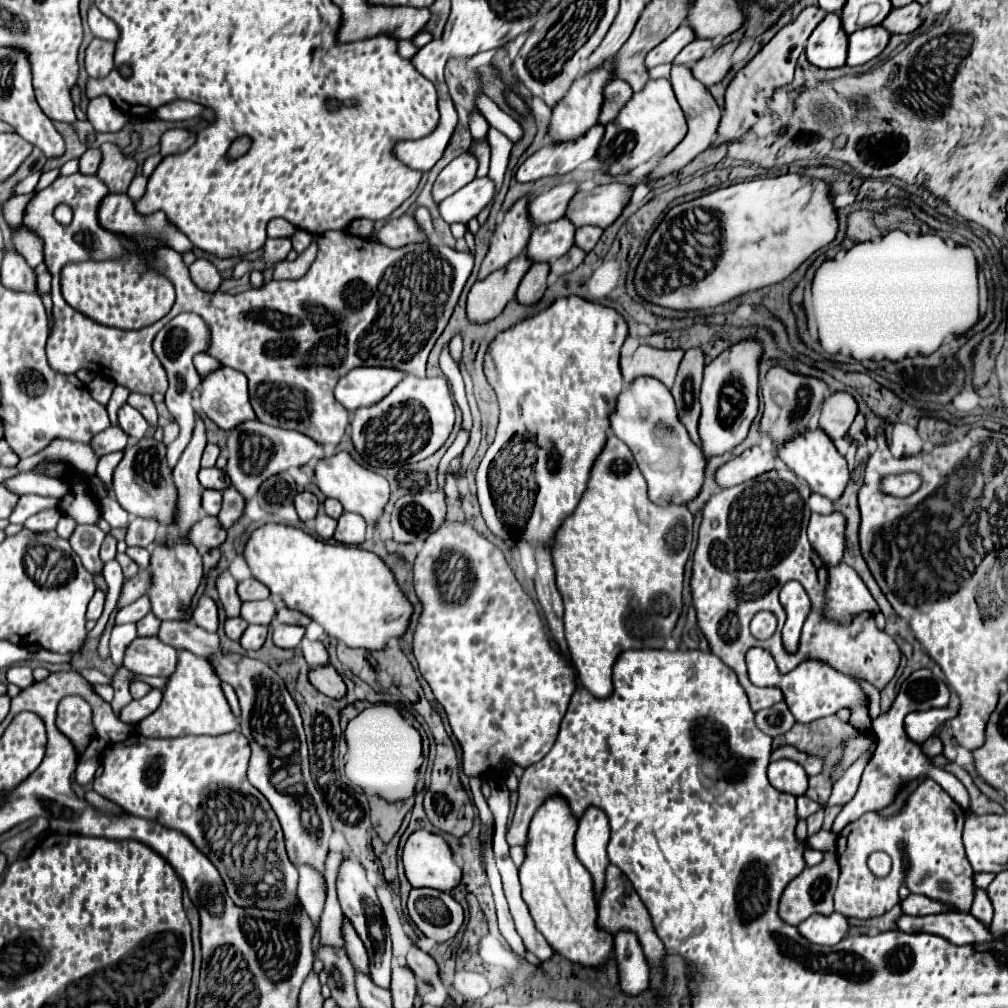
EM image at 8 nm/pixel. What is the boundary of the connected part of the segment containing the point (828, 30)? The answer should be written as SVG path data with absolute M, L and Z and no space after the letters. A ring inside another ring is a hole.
M827 13L827 17L811 33L805 53L809 63L815 67L835 69L845 65L847 43L849 37L841 25L841 19L835 13Z

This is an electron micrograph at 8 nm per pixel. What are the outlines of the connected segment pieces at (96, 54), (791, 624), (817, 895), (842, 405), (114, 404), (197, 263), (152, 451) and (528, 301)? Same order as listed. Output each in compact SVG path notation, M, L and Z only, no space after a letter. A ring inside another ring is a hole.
M93 39L85 55L85 67L89 77L97 77L97 79L107 77L109 71L114 68L113 53L115 53L115 43Z
M789 581L783 585L779 593L779 601L787 613L787 621L783 625L783 643L789 651L795 651L799 641L797 635L801 633L801 627L811 609L811 603L807 599L805 589L797 581Z
M829 851L829 855L825 855L825 859L815 865L815 867L805 867L801 871L801 875L797 875L783 891L781 895L781 919L787 921L789 925L799 925L801 921L805 921L809 915L813 913L823 913L823 915L831 915L833 911L833 891L837 887L837 859L835 855Z
M833 393L823 403L819 417L819 429L823 429L831 441L837 441L847 435L853 419L857 415L857 403L849 393Z
M116 385L109 403L106 407L111 425L118 425L117 413L118 410L127 402L130 394L129 389L121 385Z
M195 259L189 267L191 279L203 291L217 291L221 285L221 275L209 259Z
M141 439L139 443L125 449L121 463L113 473L113 493L119 505L135 517L153 517L159 525L171 525L177 515L177 485L165 457L165 445L155 439Z
M535 263L531 267L533 269L529 269L525 273L525 277L523 277L523 281L519 283L519 289L517 289L515 299L521 305L533 305L545 293L545 279L549 275L549 265L547 263Z

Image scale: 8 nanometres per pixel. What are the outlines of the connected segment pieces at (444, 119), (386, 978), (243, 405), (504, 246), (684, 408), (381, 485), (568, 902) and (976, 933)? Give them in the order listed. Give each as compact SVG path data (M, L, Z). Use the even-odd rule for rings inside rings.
M450 96L438 100L438 108L441 113L441 123L437 123L435 133L429 133L429 137L417 140L401 141L395 147L397 159L405 163L409 169L429 171L441 157L443 149L447 147L447 141L457 125L457 113Z
M345 859L341 863L339 877L337 877L337 895L339 895L339 903L341 903L343 913L351 919L357 935L361 937L361 941L365 943L365 949L369 953L371 981L381 989L389 989L389 983L391 983L391 935L385 925L381 905L375 895L375 887L369 883L363 865L349 861L349 859Z
M229 367L209 373L201 381L201 411L225 431L247 419L255 419L247 393L247 377Z
M519 199L507 213L505 213L505 219L503 219L503 223L495 229L495 233L493 233L493 237L491 237L491 243L489 243L489 251L487 251L487 255L485 255L485 259L483 259L483 263L481 263L481 267L479 267L479 275L477 275L477 279L481 279L481 277L487 277L489 273L493 273L493 271L497 271L497 269L503 269L513 257L519 257L523 251L525 251L525 245L527 245L527 241L529 241L529 237L531 237L531 221L529 221L529 215L527 215L527 199Z
M689 349L679 365L677 379L671 387L679 421L685 425L693 443L699 443L697 421L699 421L699 387L705 369L705 359L699 349Z
M339 451L331 457L323 457L321 461L317 461L317 465L315 465L315 483L317 483L317 487L321 489L321 493L325 497L341 501L345 511L359 513L361 517L365 517L365 521L369 525L373 525L381 517L383 507L389 501L389 483L387 483L387 479L373 473L373 471L369 471L369 469L365 469L365 467L361 467L345 451Z
M549 795L529 825L525 861L519 869L523 901L547 943L567 961L601 969L613 953L613 935L597 923L597 901L593 879L575 855L575 833L579 819L561 795Z
M941 913L941 915L925 915L911 917L903 915L897 921L901 931L907 933L933 933L951 941L953 945L971 945L971 943L993 943L993 935L989 929L977 921L971 913Z

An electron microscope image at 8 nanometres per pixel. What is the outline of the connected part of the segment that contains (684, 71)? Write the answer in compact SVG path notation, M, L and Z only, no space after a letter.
M673 65L673 69L671 69L671 85L673 85L675 97L677 97L677 101L679 101L679 105L681 105L681 109L683 109L683 113L685 113L685 119L687 119L689 129L687 129L687 135L683 137L683 141L681 141L669 155L665 155L665 157L645 175L645 181L647 181L647 183L657 181L657 179L663 179L663 177L667 177L667 175L671 175L671 173L683 169L683 167L685 167L687 163L691 163L701 151L705 151L705 149L709 147L709 143L711 143L711 139L713 139L713 135L715 135L715 129L717 129L717 125L719 125L719 119L721 119L721 109L719 109L717 103L713 101L713 97L711 97L711 93L707 91L707 87L701 85L697 79L693 79L689 67L685 67L685 65Z

